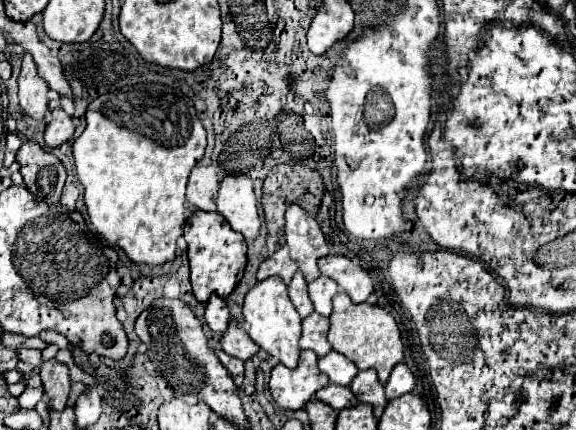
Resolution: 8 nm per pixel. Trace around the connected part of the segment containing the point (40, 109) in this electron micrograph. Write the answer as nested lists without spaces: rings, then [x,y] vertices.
[[[29,53],[23,55],[23,65],[19,73],[19,107],[25,115],[43,121],[47,113],[47,89],[45,79],[37,75],[37,67],[33,65],[33,57]]]

